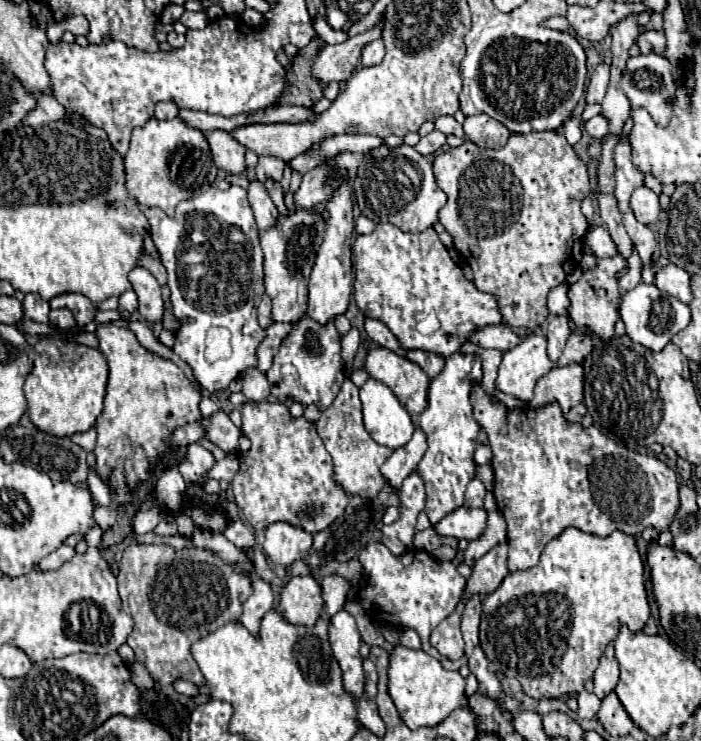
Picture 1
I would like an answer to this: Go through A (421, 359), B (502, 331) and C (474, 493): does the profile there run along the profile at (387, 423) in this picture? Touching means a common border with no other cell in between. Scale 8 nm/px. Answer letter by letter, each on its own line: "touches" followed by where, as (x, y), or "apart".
A: apart
B: apart
C: apart

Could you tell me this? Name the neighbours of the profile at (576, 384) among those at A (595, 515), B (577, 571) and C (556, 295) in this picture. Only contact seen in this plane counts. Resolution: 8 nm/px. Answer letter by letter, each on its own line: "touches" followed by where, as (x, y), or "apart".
A: touches (547, 404)
B: apart
C: apart

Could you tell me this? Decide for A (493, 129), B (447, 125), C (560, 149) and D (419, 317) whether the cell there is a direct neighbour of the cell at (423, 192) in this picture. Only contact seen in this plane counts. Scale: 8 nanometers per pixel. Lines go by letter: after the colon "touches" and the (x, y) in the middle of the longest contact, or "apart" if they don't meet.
A: apart
B: apart
C: touches (441, 189)
D: touches (403, 230)

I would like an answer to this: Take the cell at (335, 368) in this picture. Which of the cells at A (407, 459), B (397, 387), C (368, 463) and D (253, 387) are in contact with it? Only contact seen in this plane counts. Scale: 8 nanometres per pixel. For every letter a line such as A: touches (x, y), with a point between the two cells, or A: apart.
A: apart
B: apart
C: touches (336, 395)
D: touches (269, 385)

